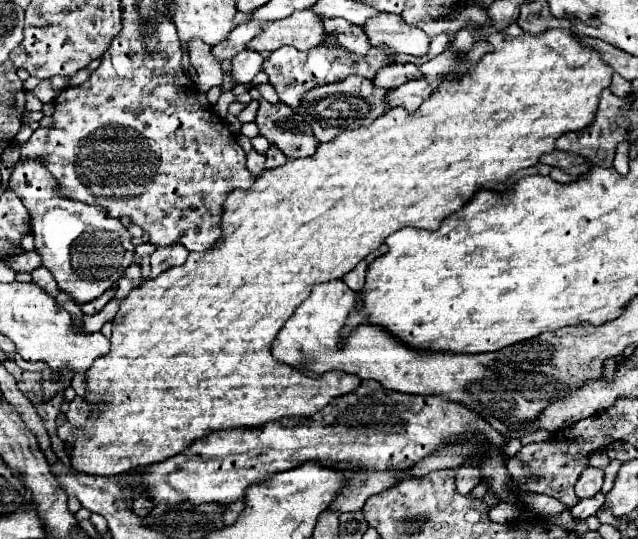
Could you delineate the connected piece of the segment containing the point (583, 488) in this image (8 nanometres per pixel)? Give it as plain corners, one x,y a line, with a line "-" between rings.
588,465
588,467
582,471
582,475
580,475
578,483
576,483
576,495
578,495
580,499
596,495
596,493
600,491
600,487
602,487
602,481
604,481
604,469
600,469
600,467
590,467
590,465

